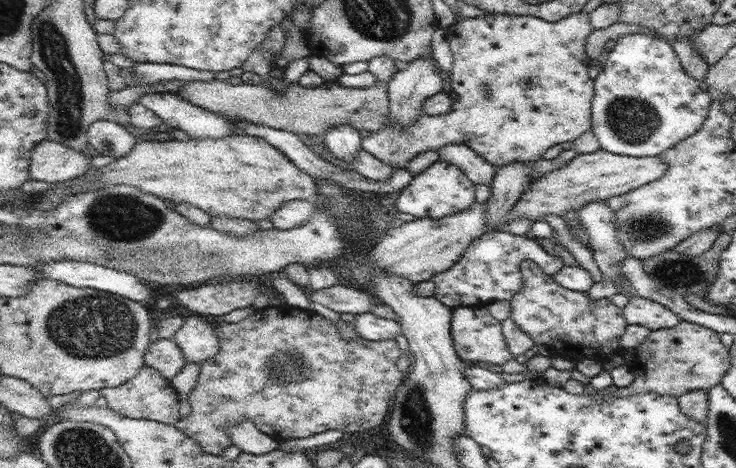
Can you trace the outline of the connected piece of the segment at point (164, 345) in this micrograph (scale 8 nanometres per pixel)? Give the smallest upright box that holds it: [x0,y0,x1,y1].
[147,336,187,380]

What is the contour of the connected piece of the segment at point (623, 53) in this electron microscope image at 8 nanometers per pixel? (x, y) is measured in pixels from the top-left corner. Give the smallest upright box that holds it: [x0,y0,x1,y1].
[591,34,713,156]

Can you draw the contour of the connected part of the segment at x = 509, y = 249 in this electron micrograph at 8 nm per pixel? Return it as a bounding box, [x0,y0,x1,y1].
[431,230,565,310]

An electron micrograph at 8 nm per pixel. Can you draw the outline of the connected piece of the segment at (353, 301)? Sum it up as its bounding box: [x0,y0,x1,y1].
[309,286,379,314]

